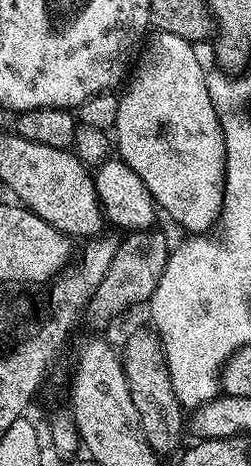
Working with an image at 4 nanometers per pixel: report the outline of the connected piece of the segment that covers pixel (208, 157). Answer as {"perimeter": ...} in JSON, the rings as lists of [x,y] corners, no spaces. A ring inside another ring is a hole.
{"perimeter":[[[159,30],[151,33],[145,39],[136,62],[139,70],[135,69],[129,75],[128,85],[121,91],[112,131],[117,157],[126,162],[140,180],[144,180],[157,209],[161,213],[163,210],[176,225],[183,226],[191,235],[205,234],[219,225],[226,187],[224,132],[214,107],[212,86],[206,83],[206,70],[194,50],[197,50],[195,43],[172,36],[172,32]]]}

